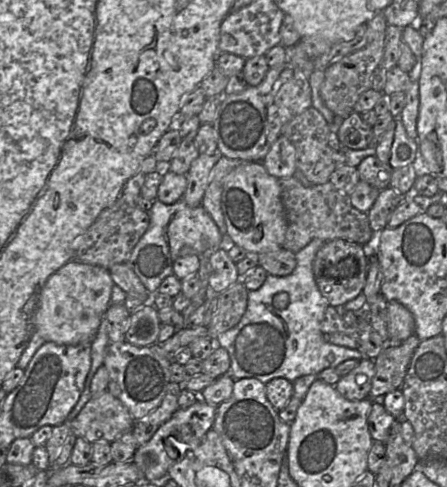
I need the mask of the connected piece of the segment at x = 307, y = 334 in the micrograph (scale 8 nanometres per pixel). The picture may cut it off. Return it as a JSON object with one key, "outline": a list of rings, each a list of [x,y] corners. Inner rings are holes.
{"outline":[[[313,239],[295,253],[297,264],[290,275],[279,277],[267,274],[259,289],[248,291],[247,307],[239,323],[213,340],[227,350],[232,378],[256,378],[264,384],[275,378],[294,382],[301,376],[317,375],[326,368],[336,368],[345,360],[354,358],[360,361],[365,357],[358,348],[327,342],[321,331],[321,322],[330,304],[316,284],[313,261],[325,242],[328,241]],[[280,292],[286,292],[290,298],[284,310],[278,310],[272,304],[274,295]]]}

